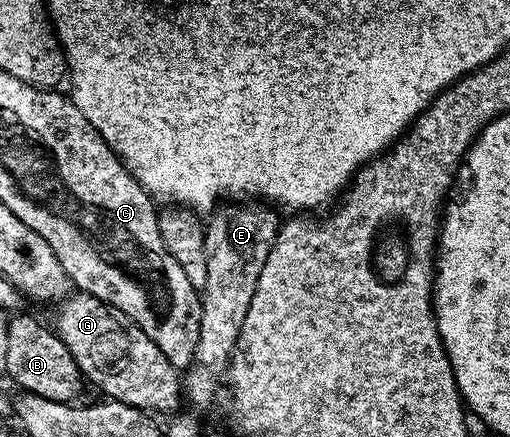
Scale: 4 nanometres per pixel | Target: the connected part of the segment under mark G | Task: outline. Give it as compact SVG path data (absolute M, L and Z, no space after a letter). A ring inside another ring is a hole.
M80 292L65 298L58 306L61 307L57 310L56 334L70 350L70 356L77 362L82 375L88 381L90 378L105 393L102 395L106 399L121 402L123 405L142 412L173 409L176 411L178 409L176 406L182 405L182 375L169 363L167 356L163 356L163 352L157 347L155 340L151 340L151 336L147 336L147 332L143 332L131 322L126 314L119 312L119 308L115 308L95 296Z

